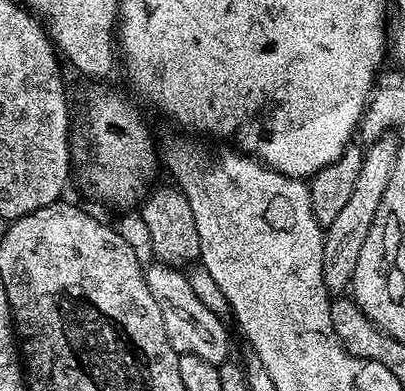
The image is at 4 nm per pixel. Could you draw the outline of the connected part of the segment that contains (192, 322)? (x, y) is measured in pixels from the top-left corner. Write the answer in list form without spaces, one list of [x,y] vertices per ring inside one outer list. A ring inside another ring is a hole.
[[[152,263],[146,266],[147,282],[157,307],[161,307],[161,319],[165,319],[165,335],[178,354],[197,355],[200,359],[209,359],[209,363],[222,365],[228,360],[227,329],[224,322],[193,293],[186,276],[178,268],[167,264]]]

